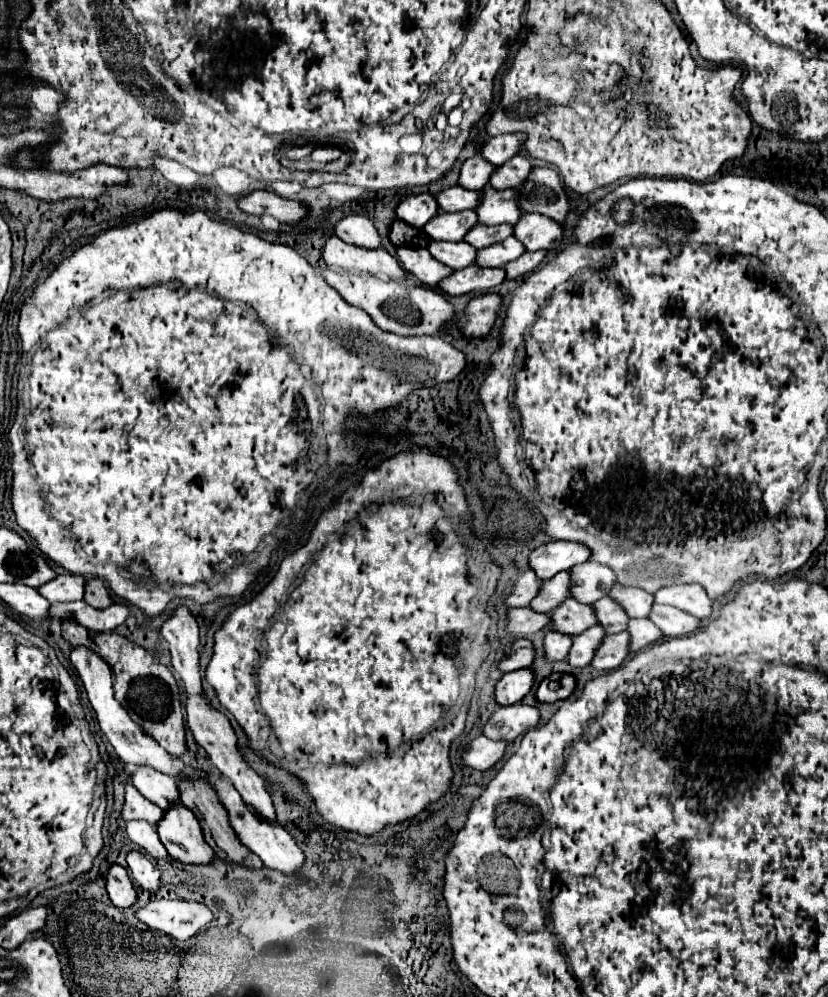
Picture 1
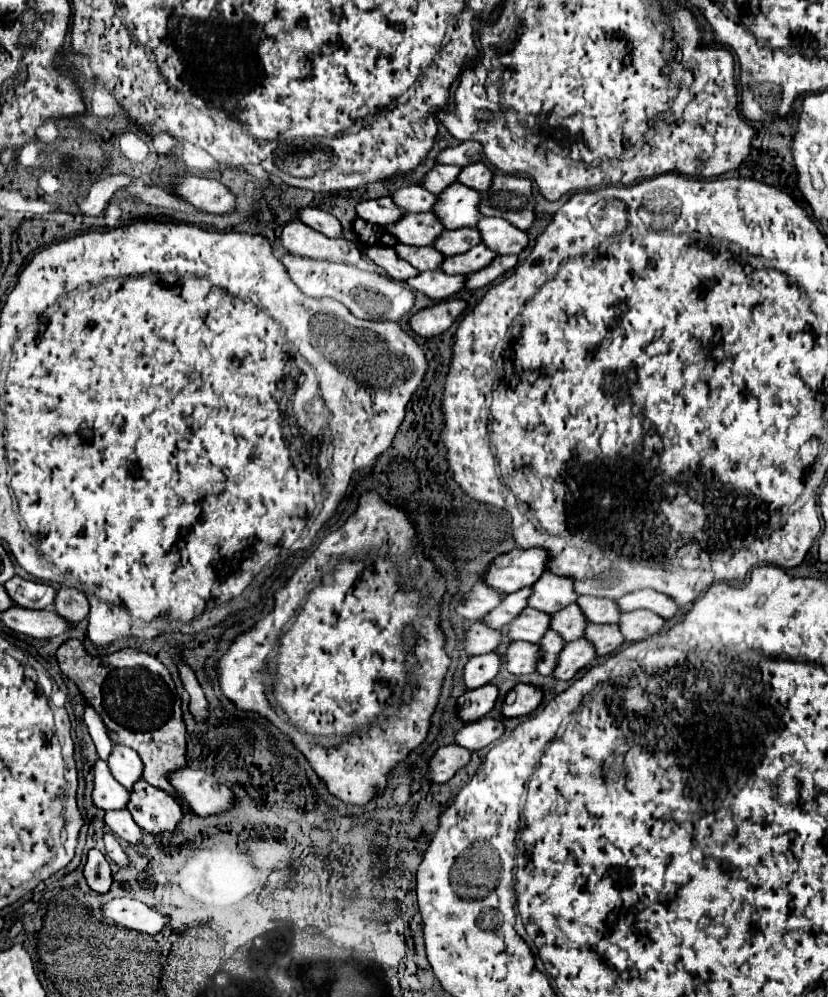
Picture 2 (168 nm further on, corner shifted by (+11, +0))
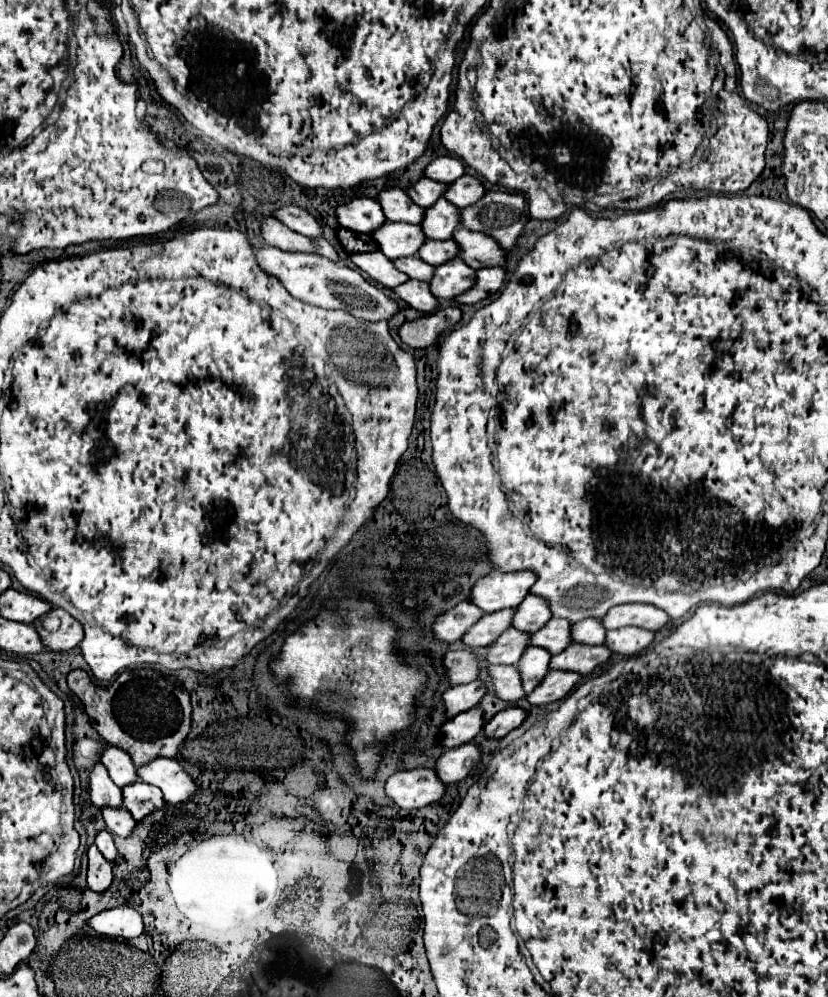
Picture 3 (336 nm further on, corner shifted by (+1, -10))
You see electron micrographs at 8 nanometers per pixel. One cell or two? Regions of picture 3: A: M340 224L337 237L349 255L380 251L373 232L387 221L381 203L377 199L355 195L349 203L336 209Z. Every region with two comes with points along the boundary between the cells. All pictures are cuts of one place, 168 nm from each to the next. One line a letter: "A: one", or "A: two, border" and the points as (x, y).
A: two, border (340, 227), (356, 231), (372, 235)

